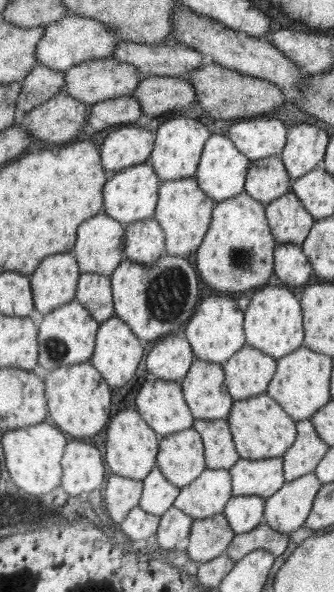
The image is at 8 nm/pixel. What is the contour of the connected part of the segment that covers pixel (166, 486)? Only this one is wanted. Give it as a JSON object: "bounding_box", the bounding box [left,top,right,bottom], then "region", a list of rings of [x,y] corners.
{"bounding_box":[139,467,181,517],"region":[[[155,467],[142,482],[144,489],[139,507],[159,517],[173,507],[173,502],[181,492],[181,487],[174,486],[158,467]]]}

